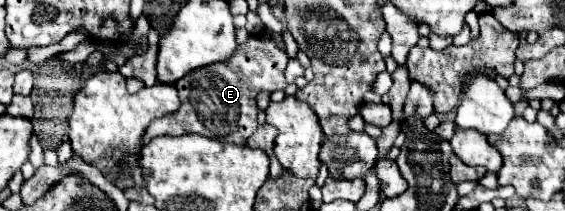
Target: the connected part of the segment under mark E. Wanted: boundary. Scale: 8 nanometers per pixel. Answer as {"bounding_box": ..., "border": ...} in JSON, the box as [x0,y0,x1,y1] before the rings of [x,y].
{"bounding_box":[144,31,288,145],"border":[[[262,31],[262,35],[248,37],[244,45],[238,45],[234,55],[228,61],[220,61],[214,65],[206,65],[202,69],[194,69],[176,81],[176,89],[180,95],[180,109],[162,119],[152,121],[144,135],[144,143],[158,135],[204,135],[208,139],[218,139],[222,143],[246,145],[246,139],[256,131],[256,95],[260,91],[276,91],[286,87],[284,69],[288,65],[288,57],[284,49],[276,47],[272,41],[272,31]]]}

